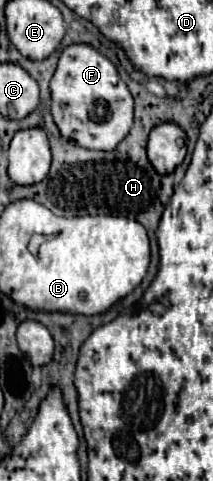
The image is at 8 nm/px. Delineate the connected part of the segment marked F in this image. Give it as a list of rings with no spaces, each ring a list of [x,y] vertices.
[[[87,43],[69,45],[63,49],[57,63],[57,71],[51,79],[51,115],[65,139],[71,139],[85,149],[111,151],[129,133],[133,125],[133,97],[123,79],[119,77],[117,67],[105,55],[101,55],[95,47]]]

